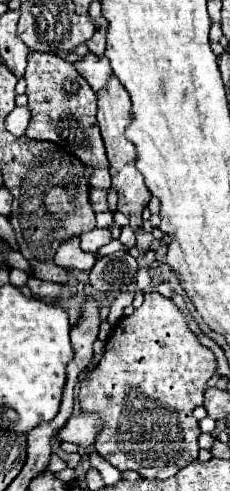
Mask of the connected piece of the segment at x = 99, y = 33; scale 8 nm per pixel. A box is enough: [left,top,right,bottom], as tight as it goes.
[86,27,106,55]

